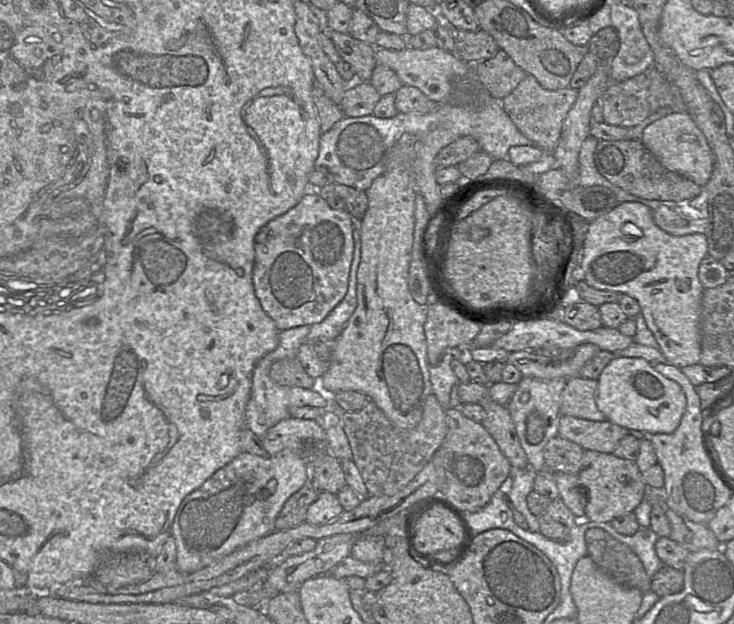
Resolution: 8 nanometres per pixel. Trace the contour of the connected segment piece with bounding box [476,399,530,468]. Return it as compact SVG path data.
M491 399L476 403L484 407L482 425L494 438L511 465L517 468L530 467L508 408Z

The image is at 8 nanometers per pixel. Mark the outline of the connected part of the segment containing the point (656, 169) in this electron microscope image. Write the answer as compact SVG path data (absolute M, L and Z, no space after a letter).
M599 140L594 162L608 181L643 199L679 202L697 197L702 190L692 180L662 166L641 140Z

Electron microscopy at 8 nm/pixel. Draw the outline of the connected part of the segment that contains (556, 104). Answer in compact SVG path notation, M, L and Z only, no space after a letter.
M527 74L519 85L501 101L502 107L516 125L519 131L525 135L532 143L541 148L546 153L553 153L561 136L563 122L578 97L578 90L567 87L559 90L544 89L536 78Z

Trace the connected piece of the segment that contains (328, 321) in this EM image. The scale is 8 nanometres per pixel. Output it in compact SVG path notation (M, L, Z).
M355 220L353 239L354 253L347 293L343 300L322 321L311 325L307 341L314 338L326 338L327 341L335 342L357 307L357 270L361 261L361 233L360 222L355 222Z

